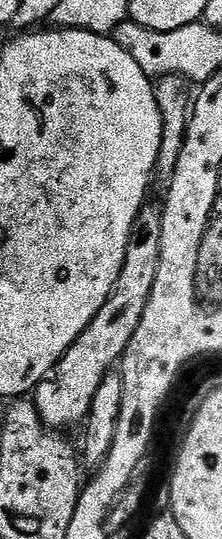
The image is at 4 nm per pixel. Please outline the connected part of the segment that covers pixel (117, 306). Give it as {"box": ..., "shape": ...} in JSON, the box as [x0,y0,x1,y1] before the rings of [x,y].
{"box":[33,202,162,430],"shape":[[[151,202],[144,203],[135,219],[125,262],[121,266],[121,274],[117,278],[113,294],[105,302],[105,306],[101,306],[97,318],[89,322],[77,342],[73,342],[70,350],[59,360],[55,371],[35,387],[33,403],[48,428],[67,430],[63,428],[71,428],[74,424],[82,425],[93,406],[93,394],[97,394],[97,386],[101,386],[108,371],[122,361],[123,351],[141,326],[145,306],[157,282],[157,270],[161,266],[162,229],[162,211],[158,207],[155,209]]]}

